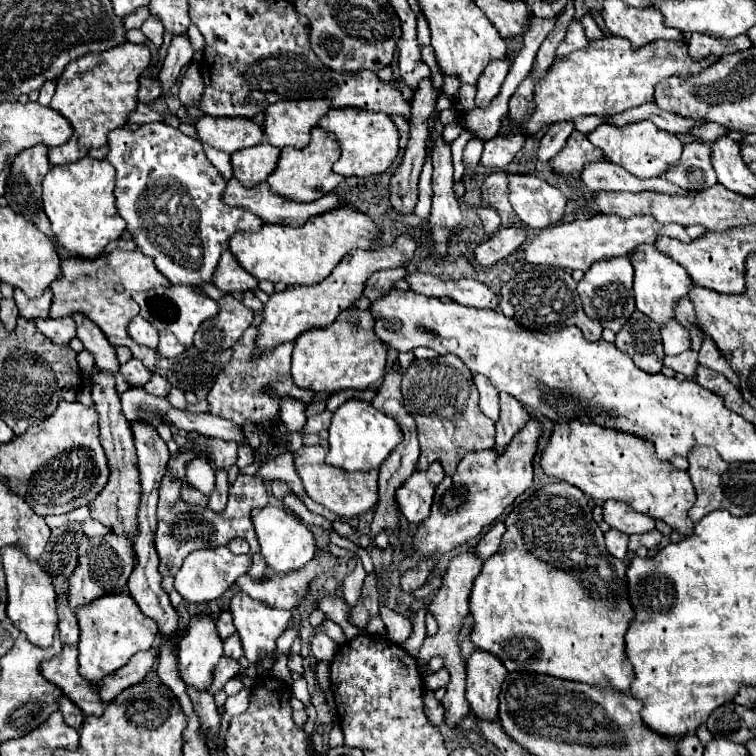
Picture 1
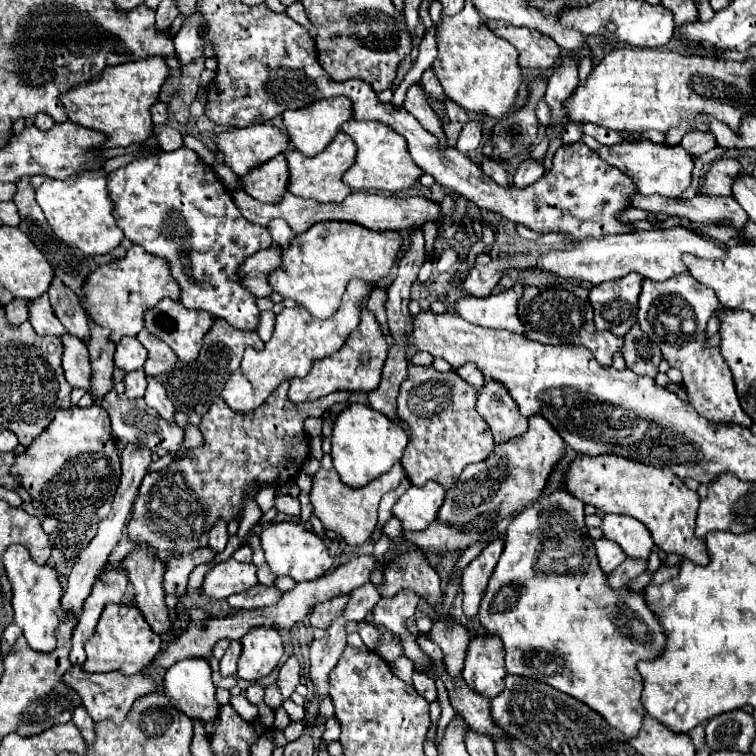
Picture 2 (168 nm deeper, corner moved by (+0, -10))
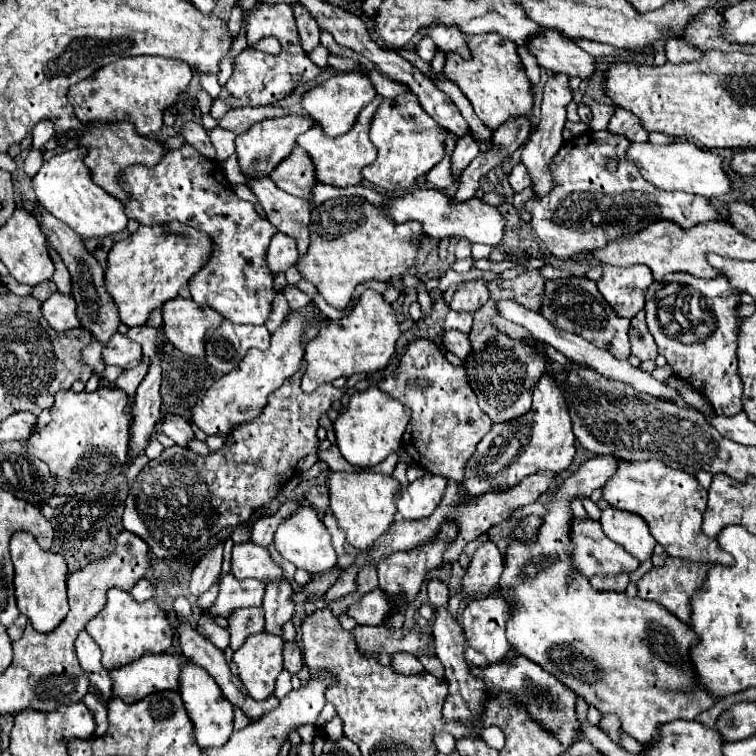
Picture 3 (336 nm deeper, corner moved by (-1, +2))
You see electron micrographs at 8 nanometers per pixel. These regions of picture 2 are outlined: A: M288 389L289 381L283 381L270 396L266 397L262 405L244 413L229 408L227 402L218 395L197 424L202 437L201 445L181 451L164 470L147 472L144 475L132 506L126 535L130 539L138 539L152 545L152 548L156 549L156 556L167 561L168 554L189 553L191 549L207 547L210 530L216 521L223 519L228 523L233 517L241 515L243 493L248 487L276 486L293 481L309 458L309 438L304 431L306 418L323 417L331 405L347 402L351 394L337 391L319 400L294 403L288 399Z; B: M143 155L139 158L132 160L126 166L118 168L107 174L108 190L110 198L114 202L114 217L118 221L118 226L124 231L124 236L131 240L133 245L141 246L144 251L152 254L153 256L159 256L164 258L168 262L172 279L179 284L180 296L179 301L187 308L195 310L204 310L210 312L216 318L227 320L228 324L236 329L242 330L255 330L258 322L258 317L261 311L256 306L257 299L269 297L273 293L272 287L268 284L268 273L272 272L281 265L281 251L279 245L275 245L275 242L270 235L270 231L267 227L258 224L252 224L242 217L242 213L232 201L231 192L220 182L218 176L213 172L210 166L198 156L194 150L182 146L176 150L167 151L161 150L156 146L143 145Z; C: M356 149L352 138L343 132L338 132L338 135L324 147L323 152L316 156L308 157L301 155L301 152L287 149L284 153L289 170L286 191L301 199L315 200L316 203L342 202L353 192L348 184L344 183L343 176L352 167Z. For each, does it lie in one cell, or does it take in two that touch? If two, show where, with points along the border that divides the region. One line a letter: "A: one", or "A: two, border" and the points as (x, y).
A: one
B: two, border (274, 245), (251, 253), (237, 267), (236, 275), (238, 282), (256, 297)
C: one

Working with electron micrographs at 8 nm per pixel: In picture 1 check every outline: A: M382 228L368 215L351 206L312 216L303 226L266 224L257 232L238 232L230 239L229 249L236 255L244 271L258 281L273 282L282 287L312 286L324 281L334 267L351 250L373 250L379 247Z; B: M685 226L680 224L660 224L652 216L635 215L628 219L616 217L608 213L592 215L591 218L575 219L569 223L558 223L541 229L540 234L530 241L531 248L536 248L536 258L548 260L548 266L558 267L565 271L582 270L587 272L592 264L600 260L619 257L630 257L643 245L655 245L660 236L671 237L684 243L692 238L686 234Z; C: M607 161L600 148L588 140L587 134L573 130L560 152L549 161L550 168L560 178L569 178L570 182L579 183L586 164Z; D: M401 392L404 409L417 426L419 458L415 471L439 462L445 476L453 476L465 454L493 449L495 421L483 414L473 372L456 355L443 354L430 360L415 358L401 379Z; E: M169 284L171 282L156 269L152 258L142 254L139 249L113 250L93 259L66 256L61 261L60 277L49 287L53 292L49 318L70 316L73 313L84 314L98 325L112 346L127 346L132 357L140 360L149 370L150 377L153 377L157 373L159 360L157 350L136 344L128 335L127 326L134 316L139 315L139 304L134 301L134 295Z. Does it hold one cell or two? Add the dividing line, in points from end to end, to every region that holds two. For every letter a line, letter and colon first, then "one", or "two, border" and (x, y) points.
A: one
B: one
C: one
D: one
E: one

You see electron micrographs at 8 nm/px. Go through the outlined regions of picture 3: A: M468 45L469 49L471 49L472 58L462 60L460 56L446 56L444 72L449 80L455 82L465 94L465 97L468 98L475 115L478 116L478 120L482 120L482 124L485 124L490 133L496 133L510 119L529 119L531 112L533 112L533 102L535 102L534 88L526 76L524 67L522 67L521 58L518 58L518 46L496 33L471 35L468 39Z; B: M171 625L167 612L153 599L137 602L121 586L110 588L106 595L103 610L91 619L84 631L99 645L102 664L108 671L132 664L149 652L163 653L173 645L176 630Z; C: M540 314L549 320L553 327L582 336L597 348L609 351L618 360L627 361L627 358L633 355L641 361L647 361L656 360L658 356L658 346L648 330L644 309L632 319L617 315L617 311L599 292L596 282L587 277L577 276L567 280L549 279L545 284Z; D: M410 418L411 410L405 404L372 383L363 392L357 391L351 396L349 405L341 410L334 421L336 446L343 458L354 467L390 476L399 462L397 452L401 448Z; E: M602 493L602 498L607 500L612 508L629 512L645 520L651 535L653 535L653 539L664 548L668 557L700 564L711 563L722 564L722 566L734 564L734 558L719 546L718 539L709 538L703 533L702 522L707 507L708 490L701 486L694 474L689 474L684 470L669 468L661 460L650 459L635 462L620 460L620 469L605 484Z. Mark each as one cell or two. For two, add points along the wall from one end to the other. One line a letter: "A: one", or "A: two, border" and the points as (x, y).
A: one
B: one
C: two, border (630, 319), (627, 334), (631, 354)
D: two, border (396, 453), (393, 451), (381, 461), (366, 468)
E: one

